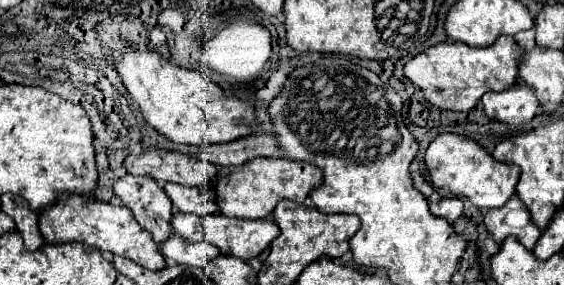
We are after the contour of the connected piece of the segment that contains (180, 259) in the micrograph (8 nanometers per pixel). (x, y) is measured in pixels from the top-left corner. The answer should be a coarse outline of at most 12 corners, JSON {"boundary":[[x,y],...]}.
{"boundary":[[172,233],[160,251],[174,263],[206,267],[220,255],[210,243]]}

